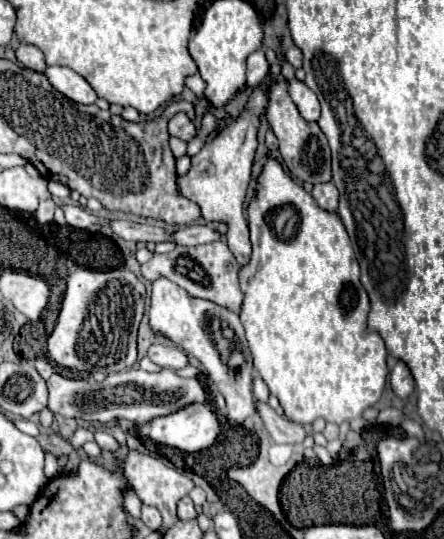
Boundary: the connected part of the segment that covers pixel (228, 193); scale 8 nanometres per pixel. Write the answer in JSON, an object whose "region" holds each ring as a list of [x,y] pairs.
{"region":[[[254,90],[248,110],[240,114],[230,126],[218,132],[218,136],[202,146],[202,150],[192,158],[192,166],[184,176],[178,176],[180,194],[200,206],[202,218],[206,222],[222,222],[228,226],[228,248],[236,256],[238,264],[246,264],[250,260],[250,238],[248,224],[244,218],[244,198],[248,184],[252,180],[252,164],[256,154],[256,130],[258,130],[258,114],[266,110],[268,94],[266,90]]]}

